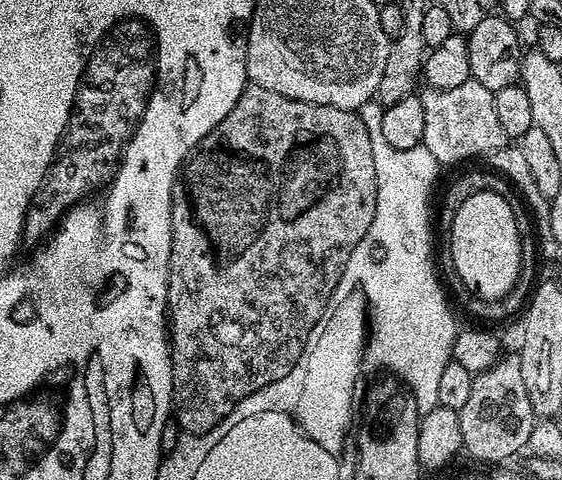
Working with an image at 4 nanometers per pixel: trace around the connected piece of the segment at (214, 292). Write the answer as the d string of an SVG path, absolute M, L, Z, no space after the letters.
M249 84L239 100L235 100L235 108L231 108L231 112L227 112L227 116L223 116L213 131L189 153L177 171L177 181L173 183L173 251L169 257L167 284L167 337L173 377L171 410L175 422L177 418L184 433L207 433L218 426L234 406L251 396L251 392L271 384L295 368L311 328L315 328L319 316L323 316L328 301L333 298L335 288L341 282L341 274L351 260L351 252L355 252L355 244L367 236L367 228L371 228L371 220L375 220L376 203L377 173L375 152L371 152L371 136L360 113L351 110L300 102L294 98L285 98L279 92Z

